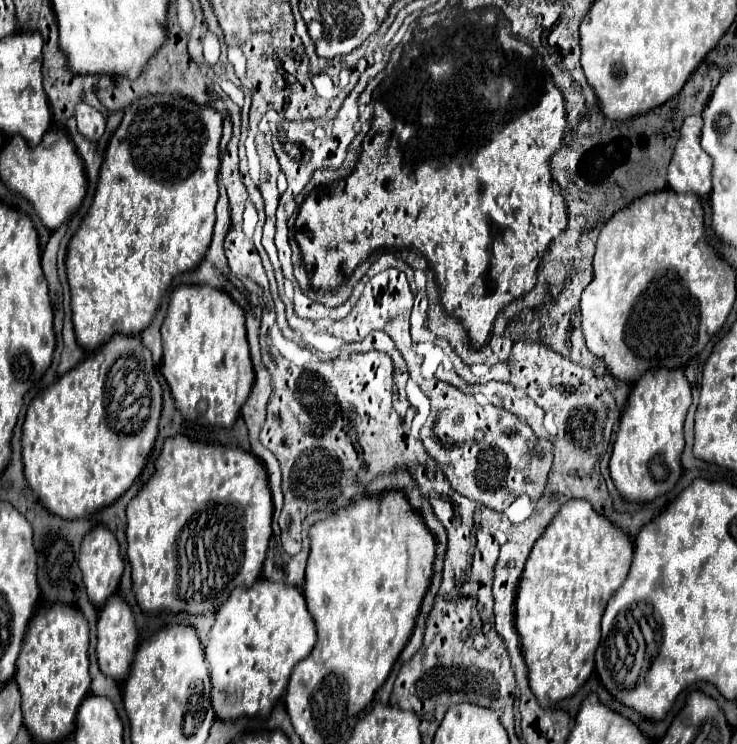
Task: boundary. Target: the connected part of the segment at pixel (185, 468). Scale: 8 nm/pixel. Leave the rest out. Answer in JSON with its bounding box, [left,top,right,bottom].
[127,435,271,615]

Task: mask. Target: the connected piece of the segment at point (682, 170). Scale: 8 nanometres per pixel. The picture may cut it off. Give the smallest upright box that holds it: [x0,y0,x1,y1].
[667,115,711,193]

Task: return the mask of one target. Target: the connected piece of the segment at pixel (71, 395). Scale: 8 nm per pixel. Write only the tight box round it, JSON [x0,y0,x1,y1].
[21,335,161,519]

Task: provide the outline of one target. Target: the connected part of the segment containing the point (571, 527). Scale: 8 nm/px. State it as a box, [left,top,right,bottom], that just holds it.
[515,499,631,707]

